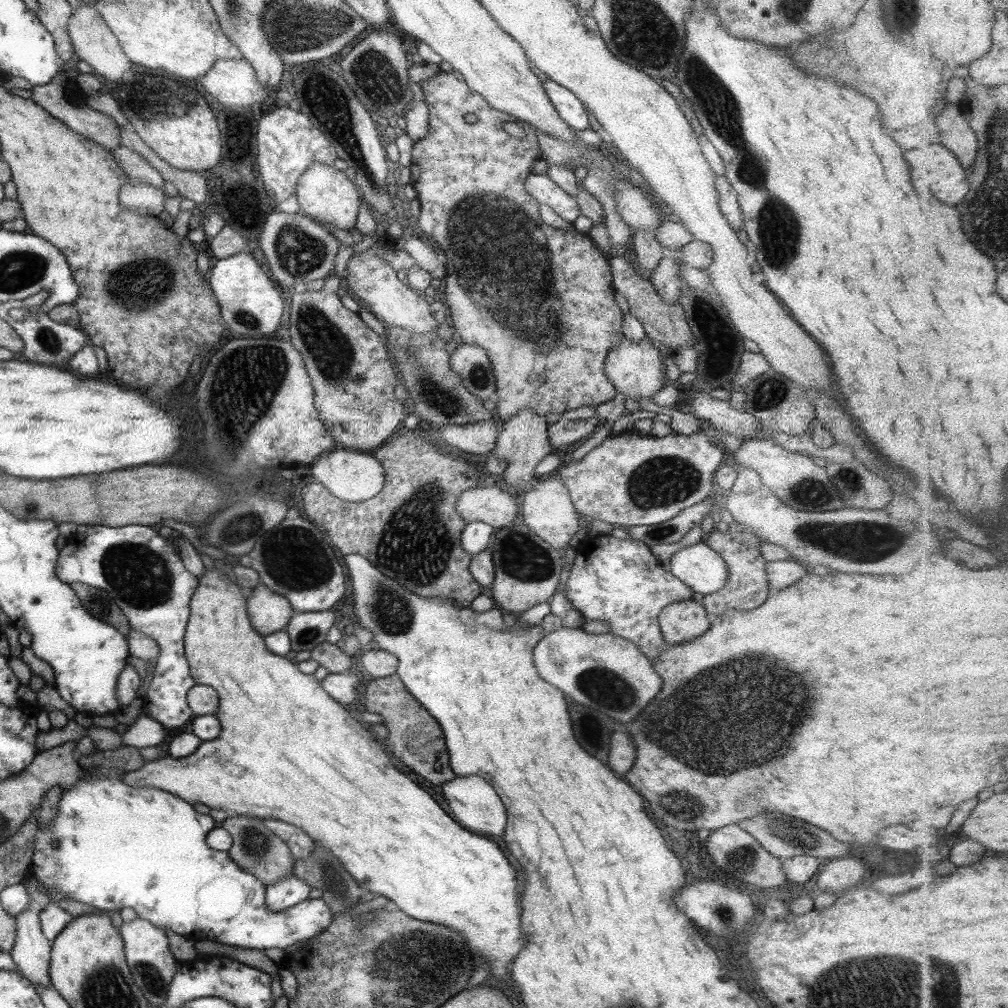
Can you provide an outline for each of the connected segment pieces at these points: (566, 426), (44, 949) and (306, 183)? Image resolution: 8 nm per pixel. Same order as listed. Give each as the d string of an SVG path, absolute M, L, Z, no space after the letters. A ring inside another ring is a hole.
M595 415L589 421L569 420L562 416L546 428L549 444L555 450L557 447L565 447L584 436L589 436L597 428L600 420Z
M25 870L21 884L30 896L30 904L23 912L20 912L14 917L16 920L16 937L14 940L14 947L11 948L10 956L18 973L23 977L26 977L37 991L40 990L40 988L44 988L46 984L50 984L48 964L50 960L51 941L48 941L43 936L38 919L39 909L43 908L43 905L46 905L49 902L49 898L44 894L41 894L41 887L37 885L37 882L33 881L31 870Z
M310 164L310 167L298 178L295 190L300 213L311 217L322 226L335 224L335 228L339 230L355 231L353 226L361 198L357 196L355 185L346 177L344 171L325 164Z

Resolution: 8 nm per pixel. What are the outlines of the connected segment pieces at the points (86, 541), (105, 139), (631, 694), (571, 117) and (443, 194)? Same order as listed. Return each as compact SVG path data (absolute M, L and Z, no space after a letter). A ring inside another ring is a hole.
M128 524L121 527L113 528L107 525L93 525L87 526L83 532L75 532L66 539L65 546L58 551L58 559L54 570L55 576L63 581L65 584L71 583L83 583L88 584L89 587L95 587L103 589L112 598L114 604L119 608L119 611L128 620L131 629L142 632L145 636L155 640L158 648L158 655L156 656L155 669L151 682L147 687L145 694L143 695L144 705L142 711L149 717L158 722L163 728L179 728L183 726L188 720L192 718L192 712L186 703L186 692L195 685L195 681L189 672L188 662L184 655L184 630L186 622L189 617L189 599L191 598L192 592L195 591L198 579L195 578L190 572L185 570L183 563L181 562L180 556L176 547L173 546L172 542L167 540L163 534L163 531L153 526L143 526L139 524Z
M61 67L47 84L32 85L30 89L32 94L31 100L43 108L47 114L66 124L67 128L79 134L79 136L92 140L95 144L100 144L107 150L113 150L115 147L118 147L119 126L111 117L87 107L84 102L73 101L65 97L60 85L60 82L62 82L60 76L65 70L66 67Z
M558 628L539 640L532 659L539 678L560 690L563 696L619 722L635 720L662 687L652 661L632 642L610 632L591 634L581 628Z
M546 79L540 82L541 88L553 105L556 115L573 130L585 130L587 128L587 112L585 107L577 100L577 97L566 88Z
M455 69L450 72L438 71L421 83L420 89L425 97L428 110L427 136L412 144L410 156L410 183L416 192L416 199L420 204L420 215L417 218L417 226L423 234L427 234L433 242L439 244L439 248L445 254L445 304L446 312L453 324L453 328L459 334L462 344L477 345L487 354L494 375L494 389L497 395L497 404L494 410L494 418L502 423L509 420L521 409L531 409L537 416L547 416L551 412L562 414L565 411L575 410L580 407L597 407L614 398L615 387L605 377L604 361L609 349L619 345L622 340L622 314L613 300L614 288L608 260L599 252L591 242L587 233L581 234L575 229L564 231L552 228L541 221L538 202L527 194L524 189L524 180L530 175L529 168L533 160L540 158L540 148L536 138L537 132L529 123L518 122L514 116L506 112L496 111L488 102L473 92L464 82L464 78ZM503 122L515 122L521 124L525 131L525 137L514 139L506 134L501 127Z

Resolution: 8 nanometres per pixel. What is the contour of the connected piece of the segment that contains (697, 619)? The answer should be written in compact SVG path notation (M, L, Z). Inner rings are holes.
M692 599L668 604L657 617L660 633L668 645L693 640L710 627L705 609Z

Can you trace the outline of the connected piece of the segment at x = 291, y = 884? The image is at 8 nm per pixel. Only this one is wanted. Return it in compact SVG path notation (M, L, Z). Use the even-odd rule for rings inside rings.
M294 874L283 877L273 885L265 887L264 903L269 912L281 912L285 908L295 906L298 902L307 899L311 890L307 883L299 880Z

